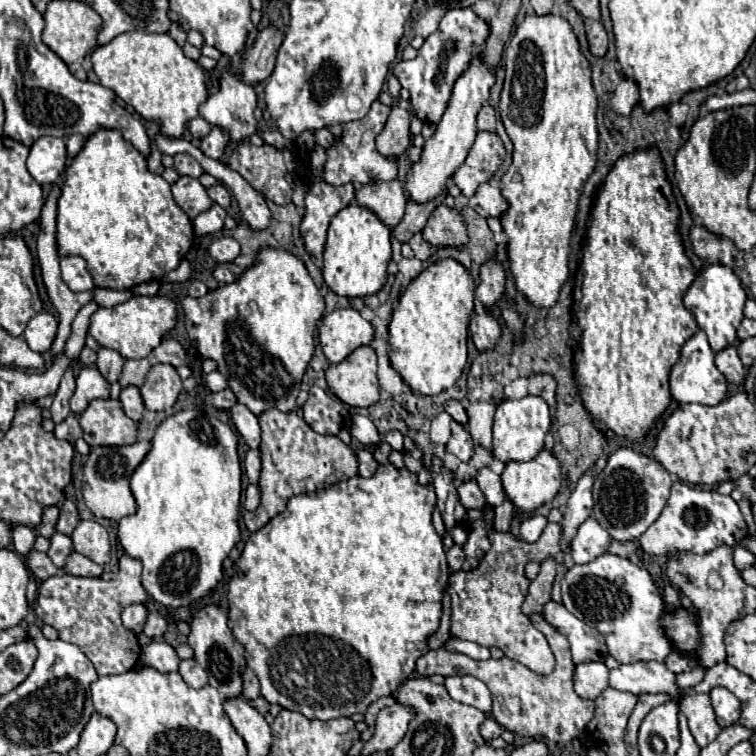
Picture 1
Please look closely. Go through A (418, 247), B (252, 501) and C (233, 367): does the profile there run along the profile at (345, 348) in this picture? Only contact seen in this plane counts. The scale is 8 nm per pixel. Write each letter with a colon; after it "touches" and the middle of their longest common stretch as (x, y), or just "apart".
A: apart
B: apart
C: touches (316, 329)

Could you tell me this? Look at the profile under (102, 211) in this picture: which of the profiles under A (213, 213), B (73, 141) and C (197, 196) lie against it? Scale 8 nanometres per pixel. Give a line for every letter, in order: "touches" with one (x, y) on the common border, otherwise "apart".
A: touches (193, 226)
B: touches (79, 151)
C: touches (178, 204)

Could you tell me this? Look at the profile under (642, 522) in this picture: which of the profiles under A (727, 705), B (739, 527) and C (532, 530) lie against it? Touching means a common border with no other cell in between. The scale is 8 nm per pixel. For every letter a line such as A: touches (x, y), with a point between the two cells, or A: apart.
A: apart
B: touches (661, 511)
C: apart

